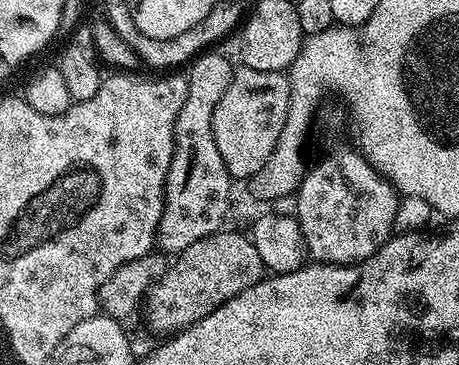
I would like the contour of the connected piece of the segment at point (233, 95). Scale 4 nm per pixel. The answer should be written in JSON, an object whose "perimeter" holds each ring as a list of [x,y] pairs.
{"perimeter":[[[237,66],[232,72],[230,85],[214,109],[214,145],[226,161],[226,169],[233,180],[251,180],[270,161],[270,153],[282,137],[286,117],[290,109],[290,85],[287,74],[279,71],[263,71]]]}

